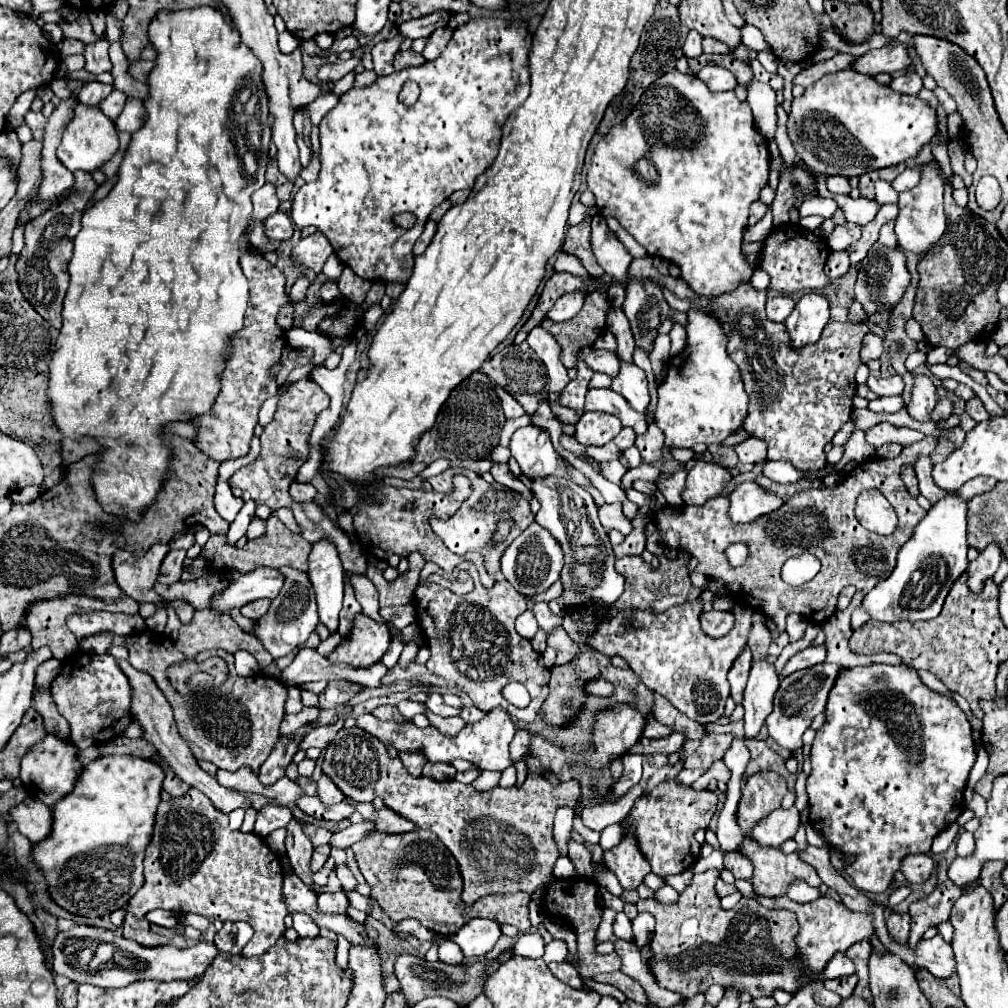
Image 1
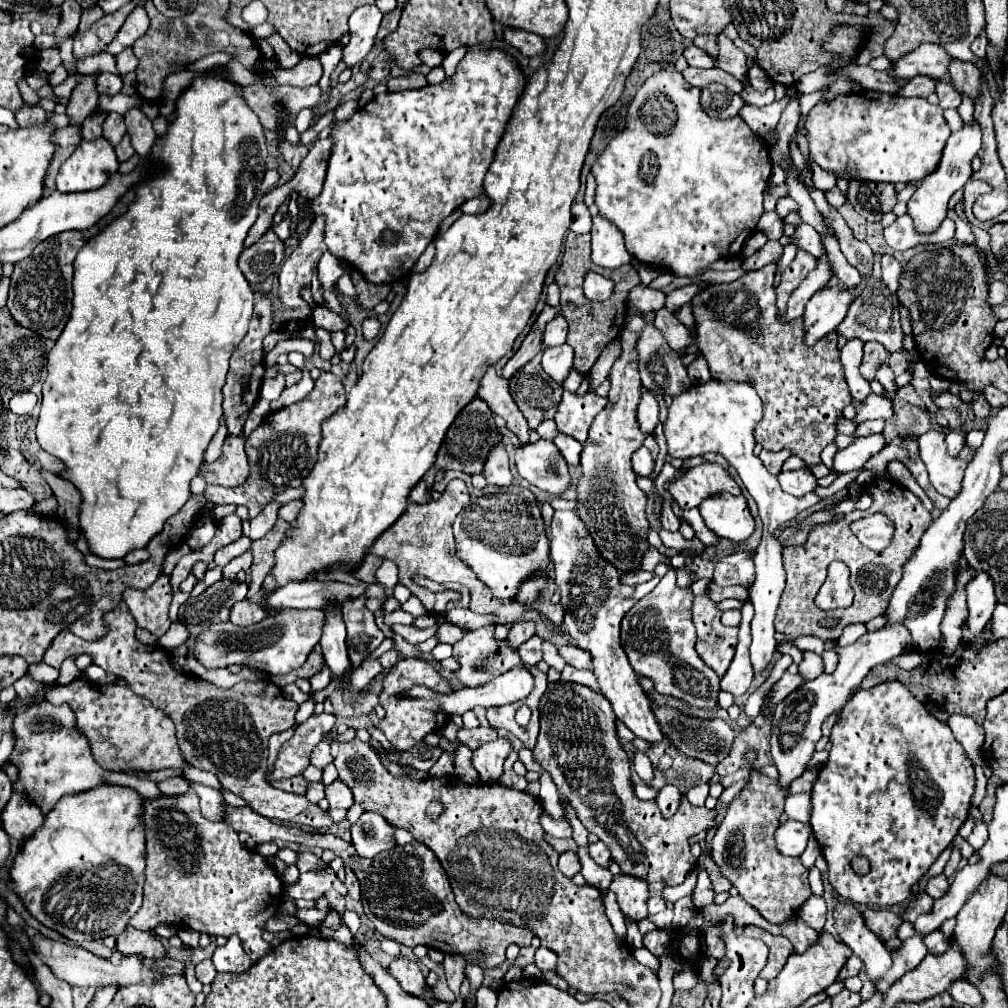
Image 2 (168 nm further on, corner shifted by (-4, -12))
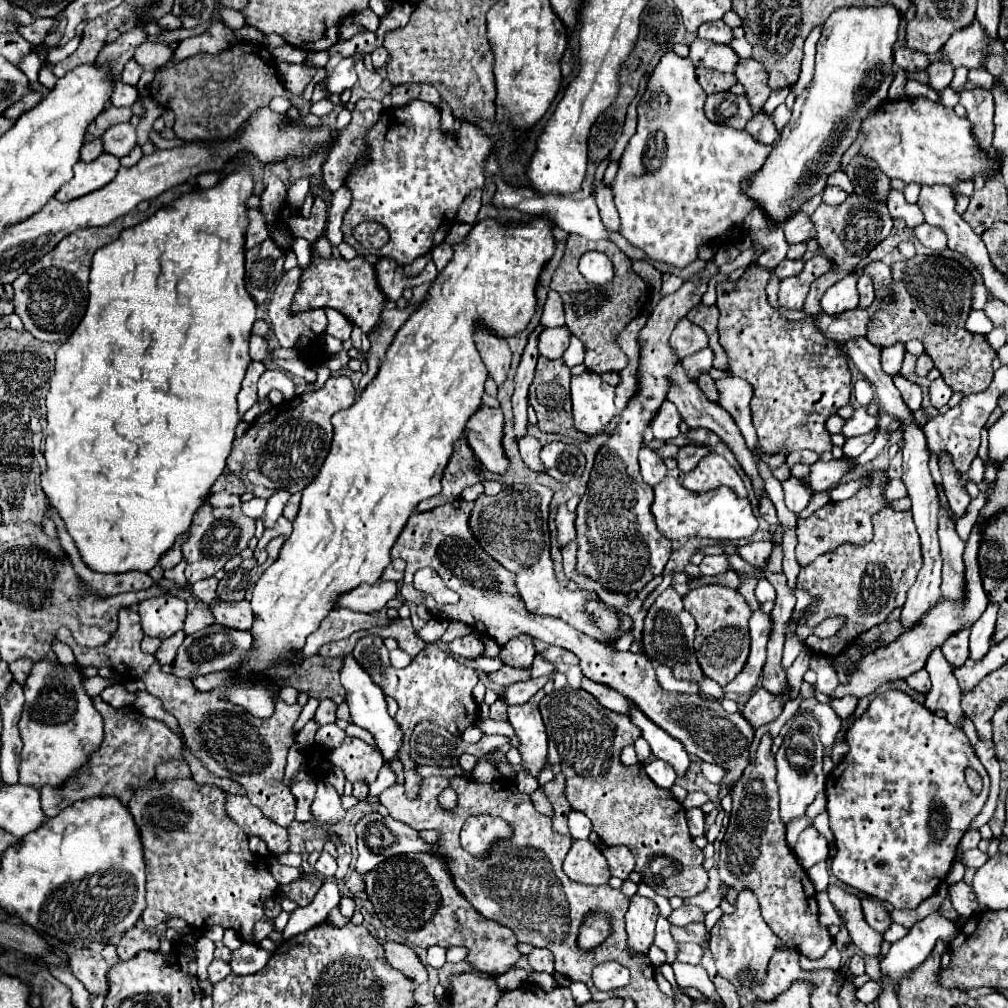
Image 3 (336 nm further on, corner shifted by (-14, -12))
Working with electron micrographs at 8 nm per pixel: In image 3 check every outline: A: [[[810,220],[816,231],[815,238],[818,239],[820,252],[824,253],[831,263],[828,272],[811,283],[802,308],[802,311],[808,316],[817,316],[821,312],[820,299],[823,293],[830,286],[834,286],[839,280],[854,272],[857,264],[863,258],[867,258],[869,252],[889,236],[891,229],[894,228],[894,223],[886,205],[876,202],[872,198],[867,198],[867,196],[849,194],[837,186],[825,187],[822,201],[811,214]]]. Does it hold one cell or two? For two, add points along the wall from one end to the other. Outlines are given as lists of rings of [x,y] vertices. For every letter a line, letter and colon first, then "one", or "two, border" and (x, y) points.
A: two, border (850, 194), (844, 201), (838, 204), (822, 201)

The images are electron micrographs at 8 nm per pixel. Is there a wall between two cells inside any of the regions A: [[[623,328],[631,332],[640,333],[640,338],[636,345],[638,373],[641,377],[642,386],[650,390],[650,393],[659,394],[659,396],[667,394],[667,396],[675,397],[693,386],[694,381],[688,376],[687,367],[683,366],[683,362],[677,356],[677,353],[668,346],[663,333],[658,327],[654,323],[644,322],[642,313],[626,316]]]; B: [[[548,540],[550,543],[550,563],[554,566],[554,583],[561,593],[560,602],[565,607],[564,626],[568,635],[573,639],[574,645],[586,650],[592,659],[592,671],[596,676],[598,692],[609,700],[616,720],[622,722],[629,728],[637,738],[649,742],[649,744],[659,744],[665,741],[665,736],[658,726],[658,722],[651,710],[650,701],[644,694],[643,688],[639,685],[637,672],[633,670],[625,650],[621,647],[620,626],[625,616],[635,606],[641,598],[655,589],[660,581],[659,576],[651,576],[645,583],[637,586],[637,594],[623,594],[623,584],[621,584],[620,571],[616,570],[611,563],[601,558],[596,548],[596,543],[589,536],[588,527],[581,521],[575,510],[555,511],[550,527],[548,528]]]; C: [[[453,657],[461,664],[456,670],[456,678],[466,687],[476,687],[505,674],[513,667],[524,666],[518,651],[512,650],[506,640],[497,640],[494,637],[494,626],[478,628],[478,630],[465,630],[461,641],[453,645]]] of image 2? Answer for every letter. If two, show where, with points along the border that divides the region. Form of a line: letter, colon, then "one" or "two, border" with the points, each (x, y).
A: one
B: one
C: one

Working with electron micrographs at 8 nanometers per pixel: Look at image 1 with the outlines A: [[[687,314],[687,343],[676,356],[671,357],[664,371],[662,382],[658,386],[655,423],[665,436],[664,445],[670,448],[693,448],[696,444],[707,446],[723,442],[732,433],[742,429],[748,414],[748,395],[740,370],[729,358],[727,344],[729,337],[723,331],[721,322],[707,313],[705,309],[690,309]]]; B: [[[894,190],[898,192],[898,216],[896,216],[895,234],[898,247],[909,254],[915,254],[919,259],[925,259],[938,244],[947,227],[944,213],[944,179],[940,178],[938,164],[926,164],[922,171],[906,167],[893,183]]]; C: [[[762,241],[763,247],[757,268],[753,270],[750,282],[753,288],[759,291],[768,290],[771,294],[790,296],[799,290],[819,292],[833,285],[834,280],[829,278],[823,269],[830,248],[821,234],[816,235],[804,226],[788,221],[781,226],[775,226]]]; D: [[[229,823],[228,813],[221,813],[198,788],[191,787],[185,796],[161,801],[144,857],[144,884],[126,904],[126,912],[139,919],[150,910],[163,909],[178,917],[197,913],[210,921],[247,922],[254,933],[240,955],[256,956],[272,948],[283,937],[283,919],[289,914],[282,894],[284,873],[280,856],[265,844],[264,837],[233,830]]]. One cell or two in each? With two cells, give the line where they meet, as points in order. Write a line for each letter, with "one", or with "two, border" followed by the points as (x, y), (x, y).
A: one
B: two, border (920, 171), (917, 183), (912, 188), (898, 193)
C: two, border (757, 268), (760, 267), (769, 276), (768, 289)
D: one

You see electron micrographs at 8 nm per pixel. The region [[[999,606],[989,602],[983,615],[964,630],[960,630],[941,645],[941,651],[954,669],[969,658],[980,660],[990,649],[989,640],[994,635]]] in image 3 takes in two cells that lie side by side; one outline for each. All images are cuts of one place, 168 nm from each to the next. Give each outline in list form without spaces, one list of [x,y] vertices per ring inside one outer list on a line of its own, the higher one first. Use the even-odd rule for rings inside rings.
[[[989,602],[983,615],[970,626],[969,656],[973,660],[980,660],[990,649],[989,640],[995,632],[999,608],[995,602]]]
[[[967,627],[951,635],[940,647],[945,659],[954,666],[954,669],[963,665],[970,658],[969,636],[970,627]]]

